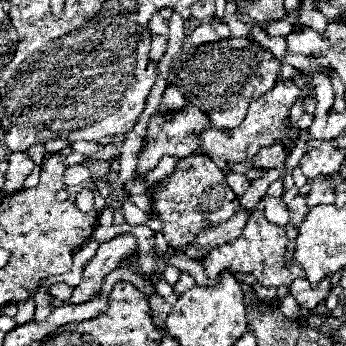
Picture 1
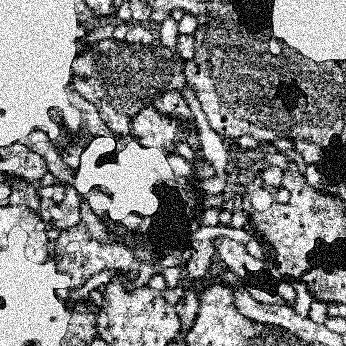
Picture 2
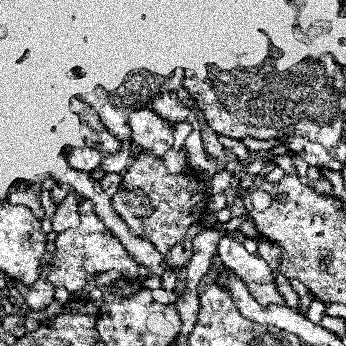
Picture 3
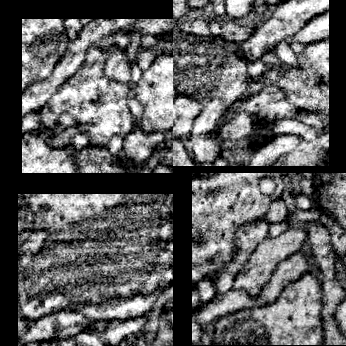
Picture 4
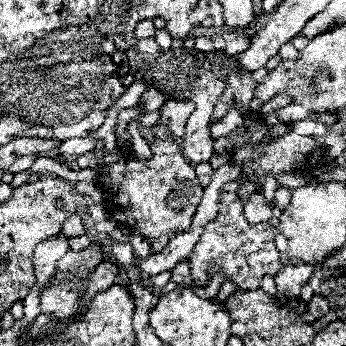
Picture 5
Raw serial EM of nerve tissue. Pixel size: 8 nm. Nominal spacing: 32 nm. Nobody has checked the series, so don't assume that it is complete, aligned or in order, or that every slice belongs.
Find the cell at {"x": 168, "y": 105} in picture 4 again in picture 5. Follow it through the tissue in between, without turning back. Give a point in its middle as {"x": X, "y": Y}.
{"x": 315, "y": 223}

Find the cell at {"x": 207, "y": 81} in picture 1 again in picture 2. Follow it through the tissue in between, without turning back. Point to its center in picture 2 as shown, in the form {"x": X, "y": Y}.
{"x": 120, "y": 79}

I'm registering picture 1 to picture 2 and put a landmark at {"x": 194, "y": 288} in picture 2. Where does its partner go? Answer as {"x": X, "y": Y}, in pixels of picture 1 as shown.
{"x": 151, "y": 288}

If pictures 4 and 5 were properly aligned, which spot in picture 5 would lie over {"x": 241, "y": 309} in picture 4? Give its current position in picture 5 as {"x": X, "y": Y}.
{"x": 54, "y": 329}

